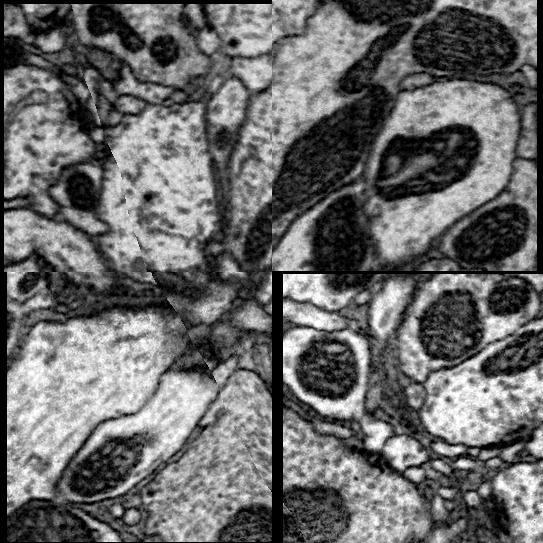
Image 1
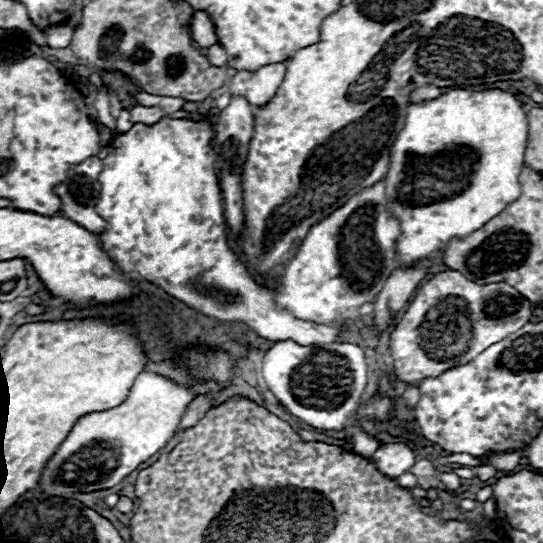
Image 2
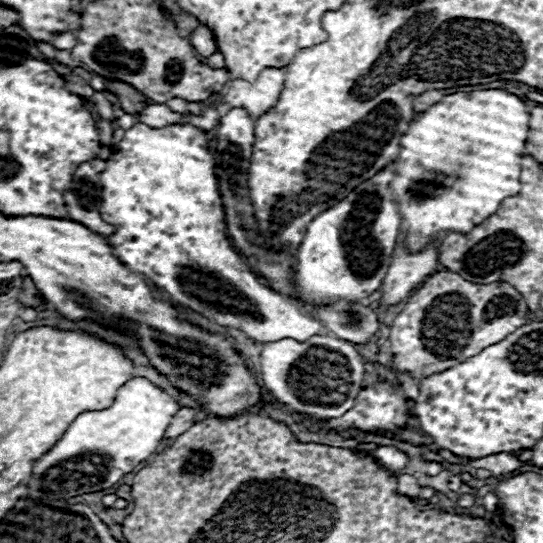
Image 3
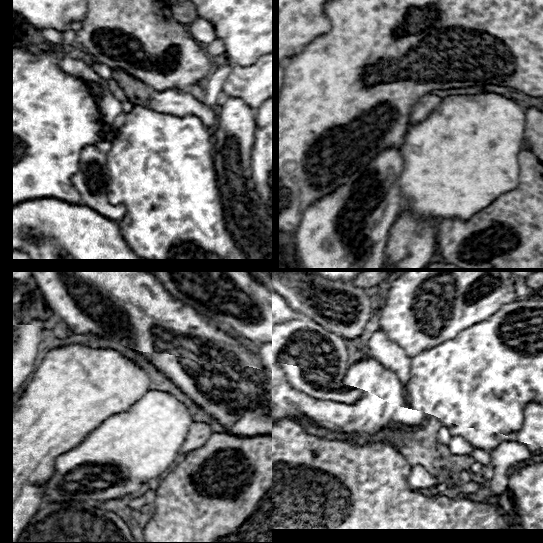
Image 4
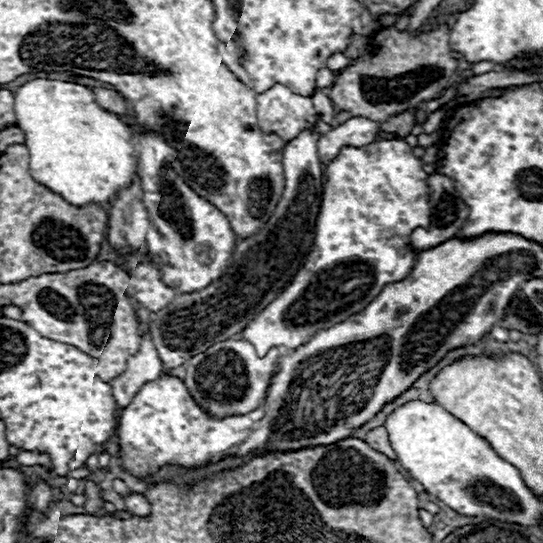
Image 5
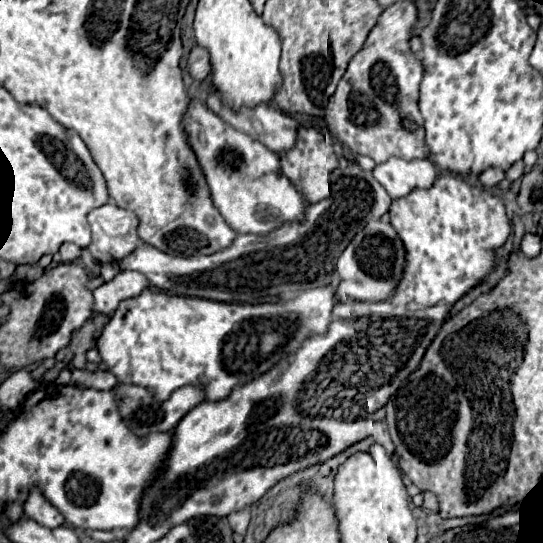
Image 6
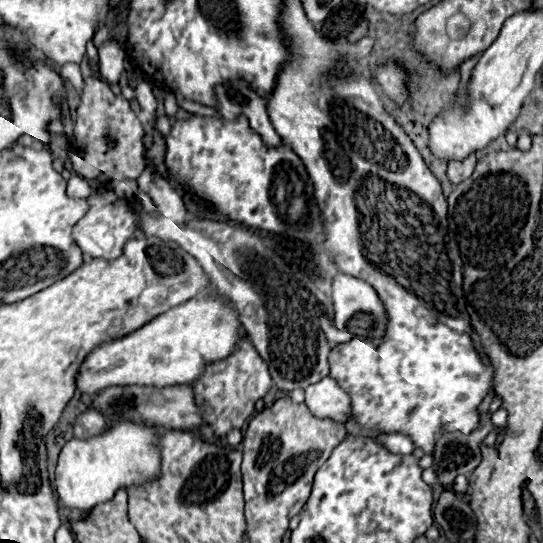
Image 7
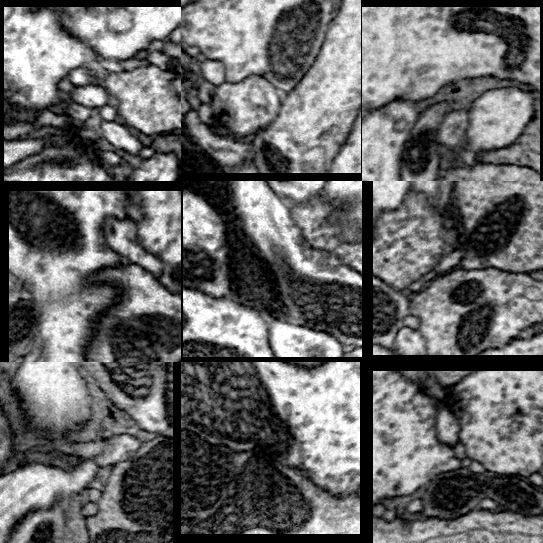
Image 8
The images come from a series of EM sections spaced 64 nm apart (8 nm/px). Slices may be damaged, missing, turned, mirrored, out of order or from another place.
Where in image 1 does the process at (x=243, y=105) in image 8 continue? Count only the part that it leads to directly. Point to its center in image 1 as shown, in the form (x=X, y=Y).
(x=258, y=72)

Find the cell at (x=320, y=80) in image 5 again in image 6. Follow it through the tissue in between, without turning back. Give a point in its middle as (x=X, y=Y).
(x=69, y=252)

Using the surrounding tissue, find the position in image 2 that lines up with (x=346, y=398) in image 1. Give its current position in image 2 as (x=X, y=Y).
(x=339, y=410)

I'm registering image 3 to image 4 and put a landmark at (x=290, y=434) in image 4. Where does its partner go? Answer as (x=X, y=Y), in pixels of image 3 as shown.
(x=274, y=443)

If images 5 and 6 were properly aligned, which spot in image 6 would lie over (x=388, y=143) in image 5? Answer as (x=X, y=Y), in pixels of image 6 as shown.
(x=98, y=335)

